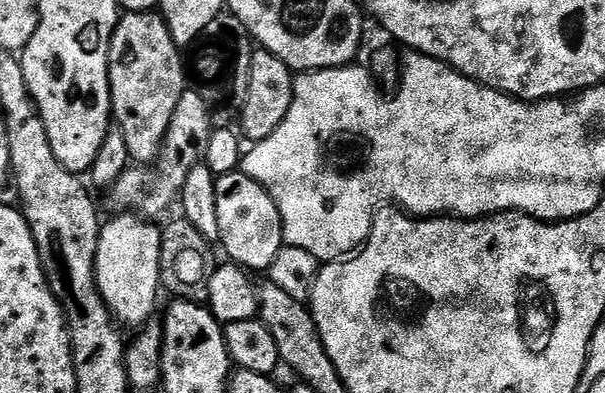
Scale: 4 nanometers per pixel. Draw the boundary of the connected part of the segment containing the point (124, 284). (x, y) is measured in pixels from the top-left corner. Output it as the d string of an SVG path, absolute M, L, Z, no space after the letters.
M119 212L114 217L112 222L104 221L99 232L95 261L97 288L116 323L139 328L154 315L151 313L155 301L161 295L159 261L163 231L158 225L155 227L154 221L138 214Z

